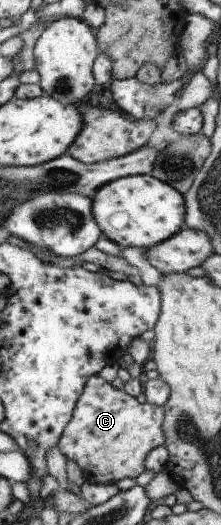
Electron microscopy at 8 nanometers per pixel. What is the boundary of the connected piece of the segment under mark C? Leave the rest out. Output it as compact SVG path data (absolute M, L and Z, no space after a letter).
M118 364L107 365L99 375L87 379L83 395L79 397L71 421L61 433L58 447L67 459L77 463L87 482L101 485L115 484L125 478L139 477L147 467L147 455L159 446L165 446L163 431L164 407L139 403L114 384Z

